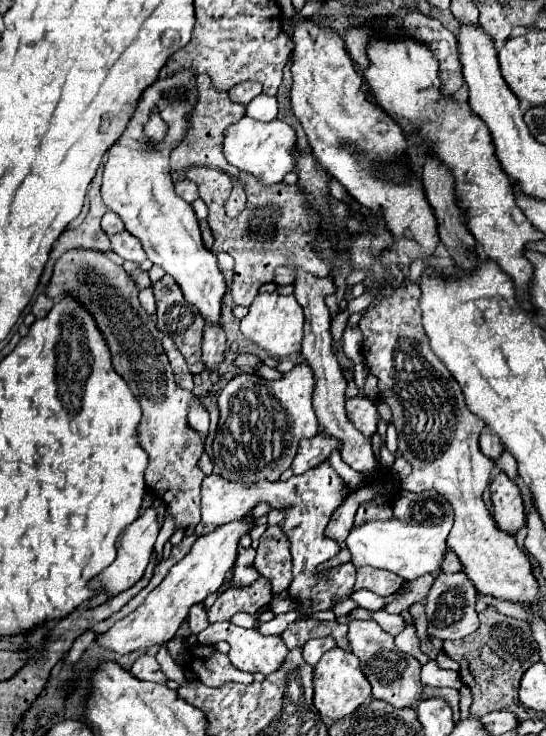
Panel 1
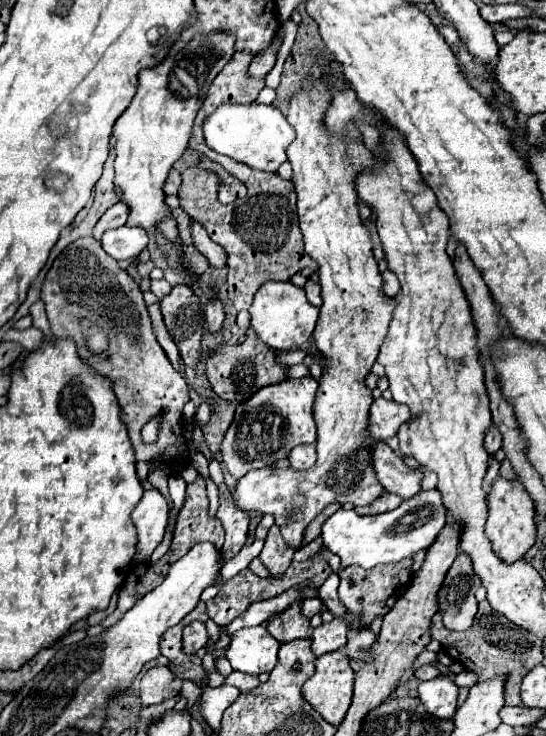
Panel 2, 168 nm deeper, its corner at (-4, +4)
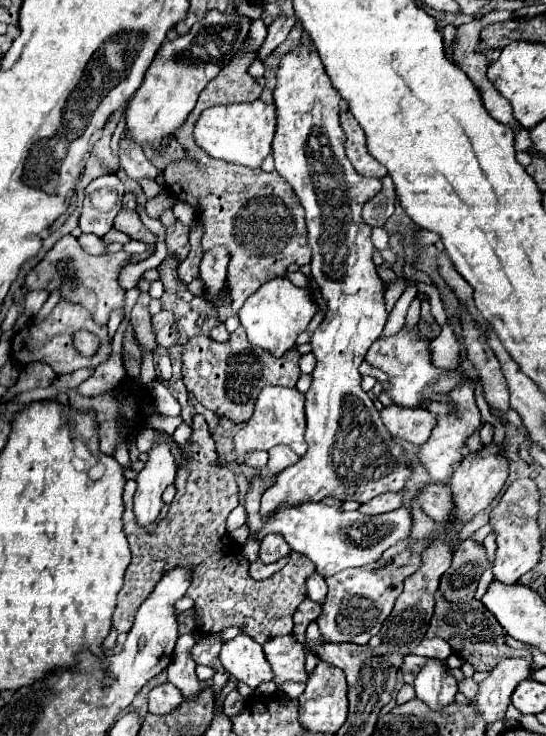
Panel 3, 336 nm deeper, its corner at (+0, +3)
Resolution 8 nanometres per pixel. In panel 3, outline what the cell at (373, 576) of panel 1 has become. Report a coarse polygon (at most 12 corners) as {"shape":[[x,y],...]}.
{"shape":[[405,537],[377,561],[325,577],[323,641],[367,645],[421,553]]}

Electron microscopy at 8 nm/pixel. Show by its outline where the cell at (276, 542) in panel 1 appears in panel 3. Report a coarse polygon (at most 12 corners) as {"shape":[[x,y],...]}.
{"shape":[[267,535],[261,541],[259,557],[275,563],[291,553],[281,535]]}

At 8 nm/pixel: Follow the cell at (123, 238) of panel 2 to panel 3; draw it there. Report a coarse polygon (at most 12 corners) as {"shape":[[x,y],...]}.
{"shape":[[89,233],[79,235],[79,245],[89,255],[103,255],[107,245]]}

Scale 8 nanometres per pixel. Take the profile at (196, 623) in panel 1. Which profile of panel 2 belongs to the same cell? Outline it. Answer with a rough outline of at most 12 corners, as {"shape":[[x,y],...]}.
{"shape":[[205,622],[183,628],[185,652],[197,652],[207,644]]}

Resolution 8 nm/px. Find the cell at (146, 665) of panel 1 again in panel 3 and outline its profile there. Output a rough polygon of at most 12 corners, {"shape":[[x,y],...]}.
{"shape":[[171,683],[149,693],[149,713],[169,715],[183,703]]}

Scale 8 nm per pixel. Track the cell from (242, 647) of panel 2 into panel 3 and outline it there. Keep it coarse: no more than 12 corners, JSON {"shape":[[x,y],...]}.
{"shape":[[247,635],[223,643],[219,661],[251,689],[273,681],[261,645]]}

